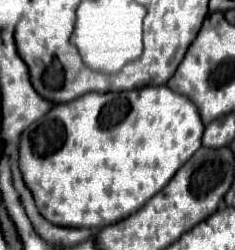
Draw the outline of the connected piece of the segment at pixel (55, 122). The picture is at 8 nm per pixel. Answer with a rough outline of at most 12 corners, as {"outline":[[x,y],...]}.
{"outline":[[166,85],[58,103],[22,133],[40,213],[106,227],[202,147]]}

